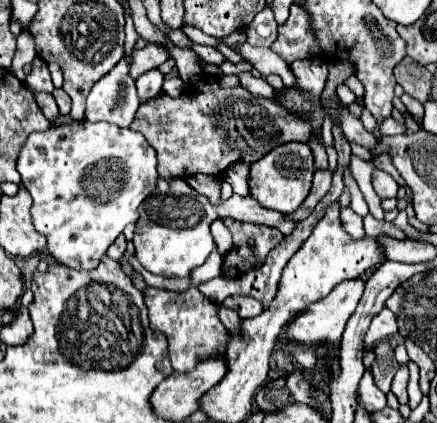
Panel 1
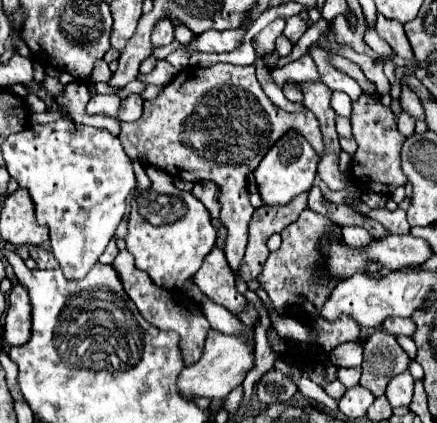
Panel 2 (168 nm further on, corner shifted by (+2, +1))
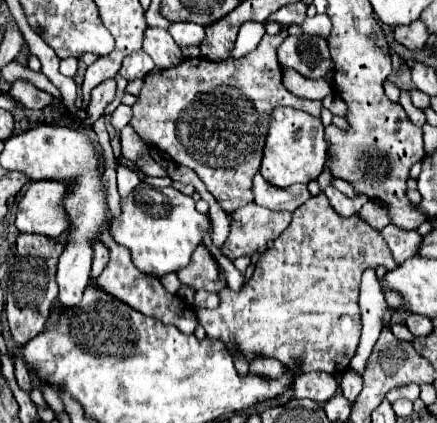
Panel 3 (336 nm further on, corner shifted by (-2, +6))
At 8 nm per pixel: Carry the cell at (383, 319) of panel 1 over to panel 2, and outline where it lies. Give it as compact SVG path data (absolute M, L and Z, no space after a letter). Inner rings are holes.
M386 319L382 323L382 329L390 335L412 335L416 327L412 319Z

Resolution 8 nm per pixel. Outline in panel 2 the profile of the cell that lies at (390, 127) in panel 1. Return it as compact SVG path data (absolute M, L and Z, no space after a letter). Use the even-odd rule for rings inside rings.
M402 111L400 119L398 119L398 131L404 135L404 137L410 137L414 133L414 123L416 119L414 117L408 117L408 113Z

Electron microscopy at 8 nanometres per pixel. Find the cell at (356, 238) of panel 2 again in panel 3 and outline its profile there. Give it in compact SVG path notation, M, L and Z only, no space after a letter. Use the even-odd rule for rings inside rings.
M366 270L362 276L362 286L360 286L360 310L362 310L362 338L356 356L350 362L352 372L362 376L366 368L366 360L372 352L372 346L376 344L380 330L382 330L382 312L386 310L386 300L382 294L382 286L374 274L374 270Z

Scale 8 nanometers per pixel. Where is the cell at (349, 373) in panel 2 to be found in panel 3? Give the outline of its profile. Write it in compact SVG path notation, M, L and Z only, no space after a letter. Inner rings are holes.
M346 370L344 374L342 374L342 394L350 400L350 402L354 402L356 400L356 396L360 394L360 390L362 390L362 378L360 376L356 376L354 372L350 372L350 370Z

